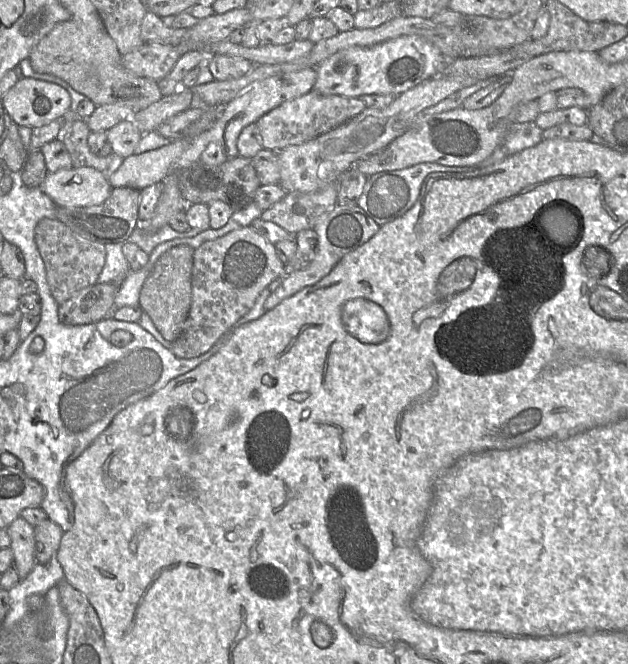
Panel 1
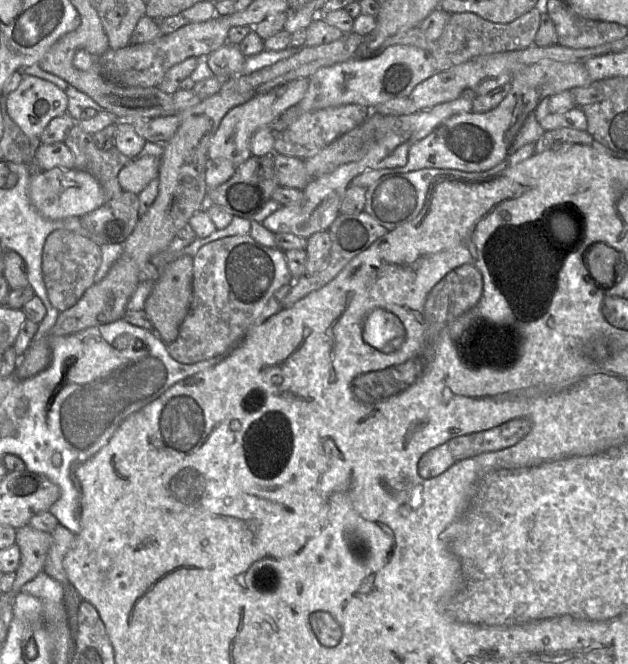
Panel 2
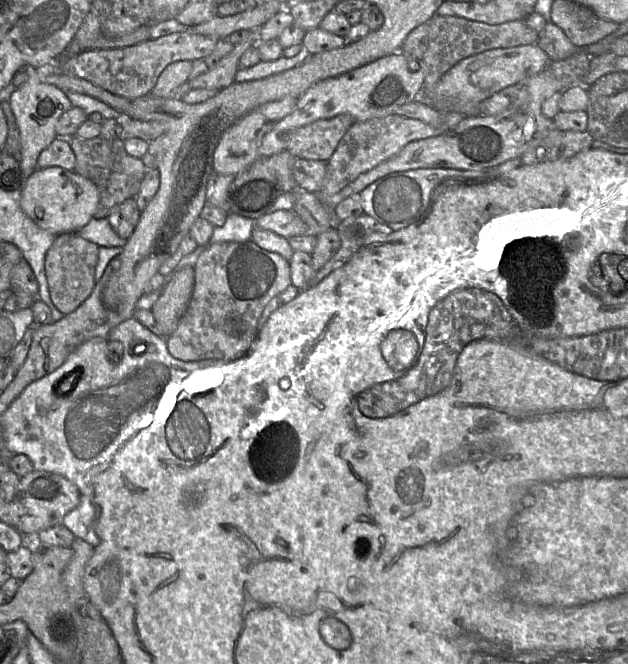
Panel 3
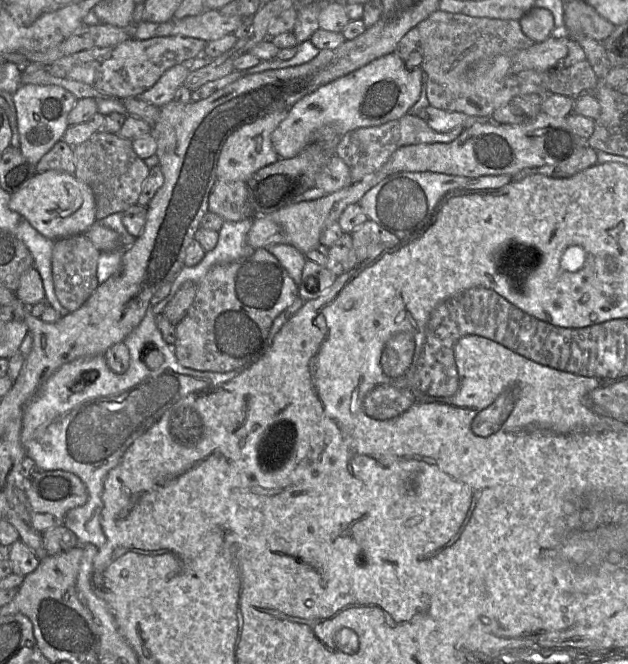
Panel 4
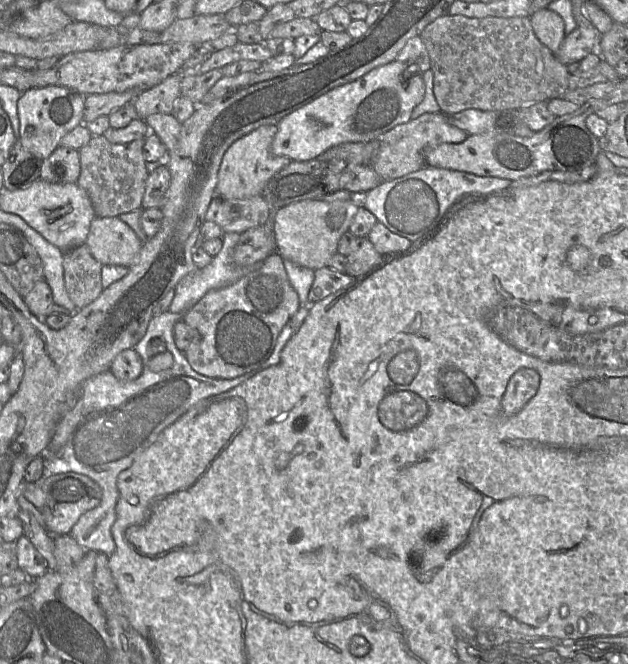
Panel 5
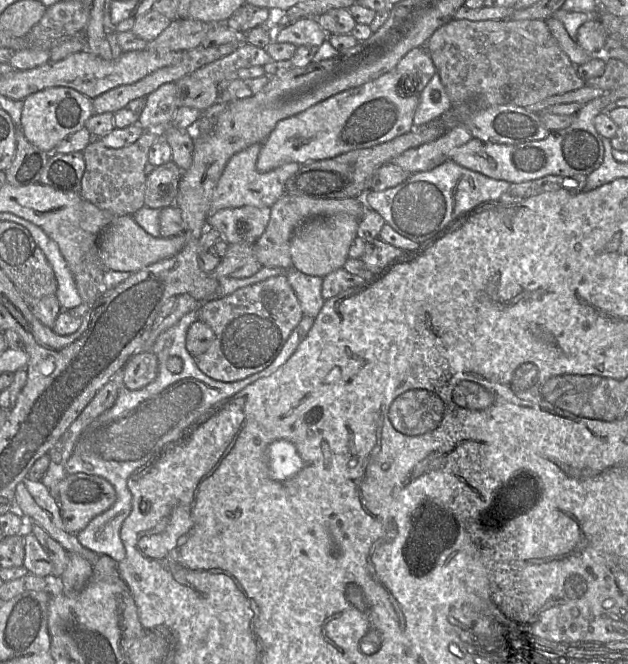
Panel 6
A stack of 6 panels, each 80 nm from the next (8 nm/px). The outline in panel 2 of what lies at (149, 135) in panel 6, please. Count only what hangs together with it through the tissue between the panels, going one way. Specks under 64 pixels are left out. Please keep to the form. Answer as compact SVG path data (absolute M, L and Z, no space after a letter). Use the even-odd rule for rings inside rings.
M78 122L69 131L64 143L74 156L74 168L91 174L99 182L105 202L122 194L118 174L133 158L125 156L114 146L107 151L100 150L92 135L84 132Z

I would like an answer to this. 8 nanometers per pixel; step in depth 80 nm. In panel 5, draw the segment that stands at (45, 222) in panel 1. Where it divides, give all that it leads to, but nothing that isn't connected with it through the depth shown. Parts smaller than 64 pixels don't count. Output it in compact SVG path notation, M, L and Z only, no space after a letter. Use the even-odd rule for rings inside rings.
M83 244L64 252L63 271L65 289L77 310L89 305L103 291L102 265Z

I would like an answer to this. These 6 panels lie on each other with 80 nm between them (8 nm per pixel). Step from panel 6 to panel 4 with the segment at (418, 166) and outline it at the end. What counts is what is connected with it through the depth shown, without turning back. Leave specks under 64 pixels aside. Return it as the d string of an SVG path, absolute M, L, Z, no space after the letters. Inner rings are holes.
M408 113L385 124L359 128L344 134L335 150L337 157L348 166L352 183L361 181L379 170L399 148L415 144L448 143L455 140L464 128L457 126L447 132L432 129L421 118Z

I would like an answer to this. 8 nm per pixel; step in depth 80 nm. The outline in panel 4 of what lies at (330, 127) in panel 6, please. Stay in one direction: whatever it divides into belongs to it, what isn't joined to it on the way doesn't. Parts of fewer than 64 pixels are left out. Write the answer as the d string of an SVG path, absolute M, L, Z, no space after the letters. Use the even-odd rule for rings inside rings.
M395 53L380 57L369 64L325 84L300 99L287 117L272 133L274 151L281 159L292 158L310 145L311 135L324 126L333 126L343 136L359 129L385 124L409 113L419 100L422 89L422 66L408 70Z

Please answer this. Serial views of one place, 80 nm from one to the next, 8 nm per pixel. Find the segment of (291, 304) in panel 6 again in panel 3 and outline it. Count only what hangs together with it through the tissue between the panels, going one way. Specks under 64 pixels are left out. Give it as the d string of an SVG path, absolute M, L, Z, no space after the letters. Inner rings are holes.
M252 241L247 242L221 242L216 243L206 248L198 257L194 266L195 285L192 293L191 300L188 308L181 319L176 331L170 336L166 337L159 328L154 315L150 310L136 310L133 318L140 322L143 326L149 329L153 334L159 336L161 339L167 342L169 353L172 357L179 360L182 364L187 366L212 366L212 365L232 365L245 357L247 357L255 348L259 338L260 332L263 327L262 316L267 305L273 300L278 298L291 283L291 272L289 262L277 253L269 252L262 249Z

